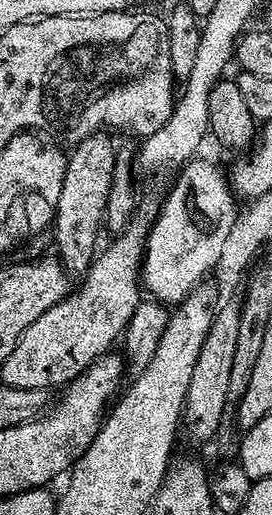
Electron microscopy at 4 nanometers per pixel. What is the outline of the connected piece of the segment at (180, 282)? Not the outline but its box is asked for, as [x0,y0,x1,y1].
[141,159,239,307]

